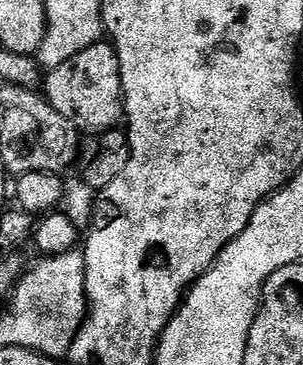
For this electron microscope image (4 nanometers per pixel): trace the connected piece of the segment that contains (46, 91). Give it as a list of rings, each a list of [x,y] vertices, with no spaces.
[[[107,40],[95,42],[60,67],[51,68],[41,90],[49,105],[58,114],[65,116],[65,120],[69,120],[69,124],[73,124],[76,130],[87,136],[116,129],[124,117],[121,66],[115,47]]]

